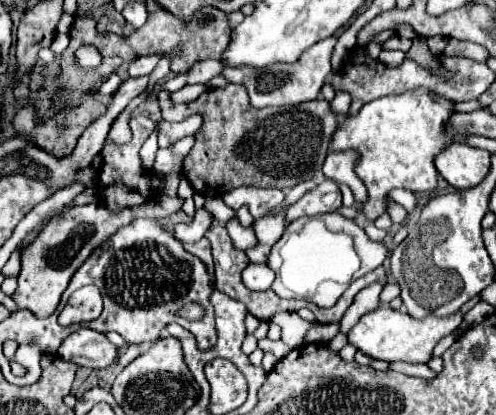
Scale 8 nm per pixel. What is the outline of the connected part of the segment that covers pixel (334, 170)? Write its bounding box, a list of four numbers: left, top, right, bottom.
[324,150,366,202]

